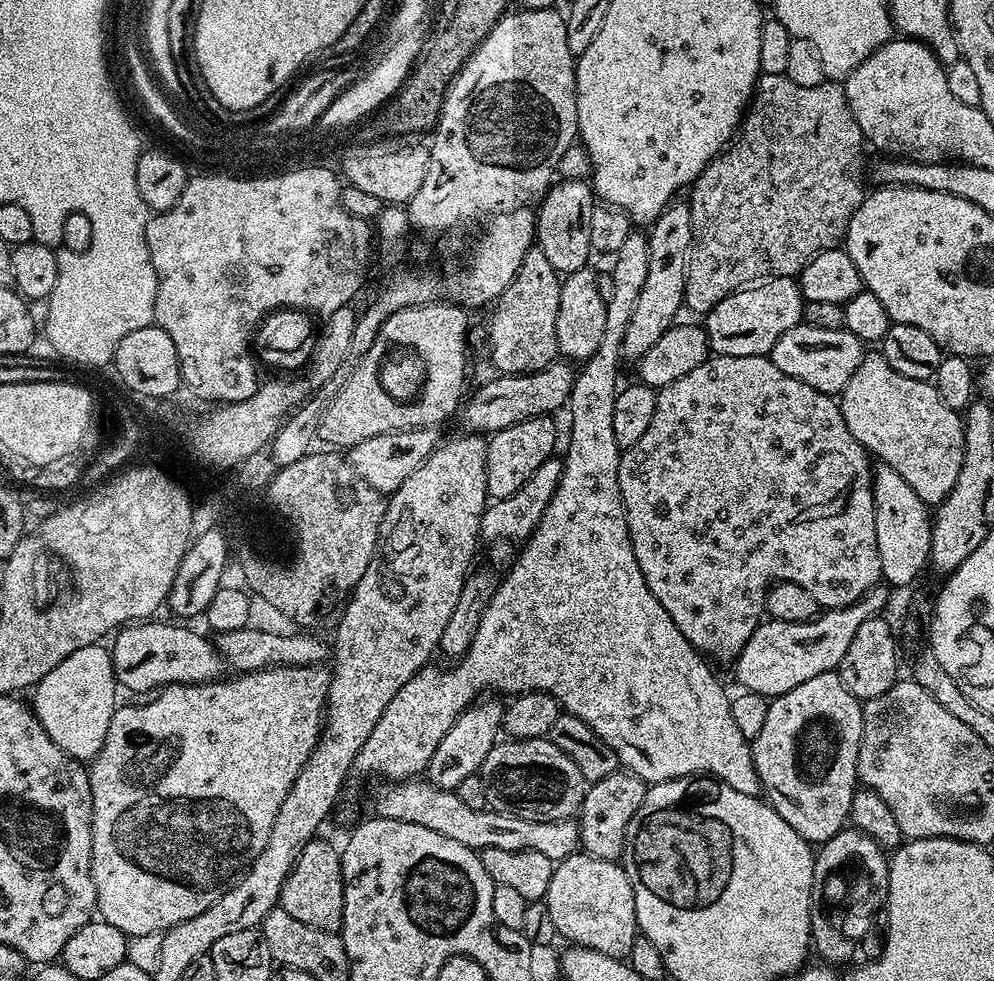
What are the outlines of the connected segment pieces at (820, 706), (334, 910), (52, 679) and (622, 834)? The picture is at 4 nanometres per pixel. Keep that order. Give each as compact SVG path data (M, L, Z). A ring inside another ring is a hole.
M834 671L818 674L818 678L810 678L810 682L802 682L802 686L794 686L794 690L775 697L766 710L762 731L751 741L754 766L767 803L813 846L825 844L849 823L850 802L858 787L856 767L863 733L861 701L855 700L850 690L842 686L839 671Z
M314 838L305 846L304 853L296 859L296 864L282 886L278 907L286 910L286 914L298 918L298 922L306 922L306 926L339 933L344 921L344 883L340 852L337 845L335 848L320 839Z
M103 643L91 644L82 646L82 650L74 650L70 658L62 658L46 678L35 684L30 707L38 722L42 722L46 734L58 742L67 756L91 762L102 750L102 742L106 742L110 718L118 707L116 692L118 685L111 651Z
M618 770L598 782L588 784L578 813L580 848L594 858L619 861L624 855L630 822L634 814L638 814L638 806L642 806L648 790L649 785L627 770Z

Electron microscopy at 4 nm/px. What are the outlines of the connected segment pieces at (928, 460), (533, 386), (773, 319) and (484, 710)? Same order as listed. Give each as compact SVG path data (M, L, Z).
M883 354L875 355L865 355L858 370L854 372L854 378L846 382L838 400L842 418L846 418L850 434L858 438L863 448L879 463L893 467L902 478L902 482L906 482L924 504L927 506L941 504L950 494L950 490L954 490L958 470L962 470L964 422L961 413L946 406L946 402L942 402L935 383L918 378L906 378L906 374L898 374L898 370L894 370L894 366L886 362Z
M553 362L542 370L528 373L527 376L497 375L497 380L482 385L473 396L471 393L467 397L462 408L462 416L464 412L464 420L468 423L465 425L477 434L491 434L506 430L506 426L526 422L535 416L556 414L556 411L560 407L563 409L571 398L577 373L577 369L571 363Z
M774 276L742 288L706 313L709 349L717 356L768 356L774 342L803 321L805 303L799 283L790 276Z
M484 698L474 702L456 719L454 726L450 726L446 738L438 742L438 750L434 750L434 758L430 758L428 763L428 783L439 788L455 790L466 778L479 773L482 762L486 762L486 754L490 754L490 750L498 742L499 736L496 735L501 735L502 732L506 708L503 703L500 705L496 700L499 699Z

